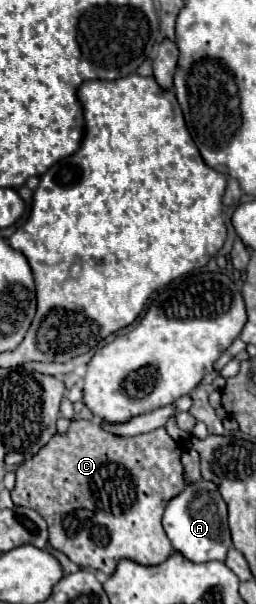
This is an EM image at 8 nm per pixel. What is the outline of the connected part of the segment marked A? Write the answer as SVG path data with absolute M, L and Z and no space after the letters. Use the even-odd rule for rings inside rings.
M206 479L188 483L182 493L178 493L174 499L166 503L162 523L164 523L164 531L168 539L172 541L172 547L180 551L186 559L194 563L226 559L226 551L230 549L232 539L230 539L230 529L228 529L226 503L220 497L216 483L206 481Z

